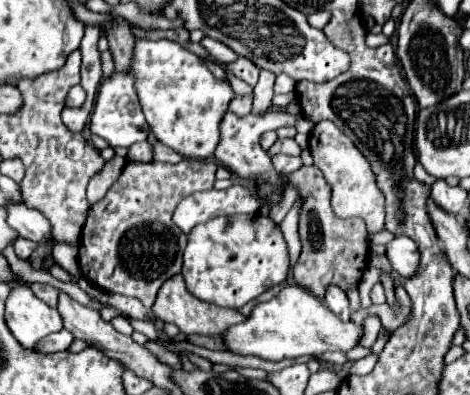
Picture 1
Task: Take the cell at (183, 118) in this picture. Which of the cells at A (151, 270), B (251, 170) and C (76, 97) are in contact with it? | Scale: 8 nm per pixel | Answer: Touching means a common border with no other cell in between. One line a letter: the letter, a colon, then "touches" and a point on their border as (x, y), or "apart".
A: touches (197, 158)
B: touches (218, 131)
C: apart

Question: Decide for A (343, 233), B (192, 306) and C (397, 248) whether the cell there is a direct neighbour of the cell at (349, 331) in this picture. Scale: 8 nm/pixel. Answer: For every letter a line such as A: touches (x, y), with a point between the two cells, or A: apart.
A: touches (307, 290)
B: touches (233, 325)
C: apart

